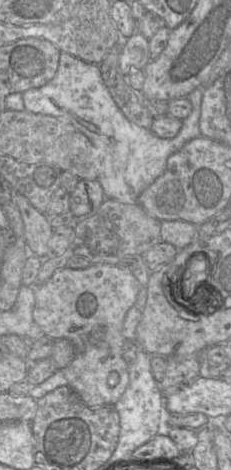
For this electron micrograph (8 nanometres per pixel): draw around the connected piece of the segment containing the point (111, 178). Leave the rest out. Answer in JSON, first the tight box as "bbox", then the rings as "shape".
{"bbox":[22,52,204,204],"shape":[[[66,52],[60,54],[55,76],[41,87],[26,90],[22,98],[27,112],[57,117],[85,134],[99,153],[100,175],[96,180],[103,188],[105,199],[132,204],[138,203],[140,193],[164,172],[170,155],[201,136],[199,122],[204,89],[199,86],[187,95],[192,110],[182,120],[181,129],[174,138],[160,138],[150,129],[129,121],[106,87],[100,66]]]}

